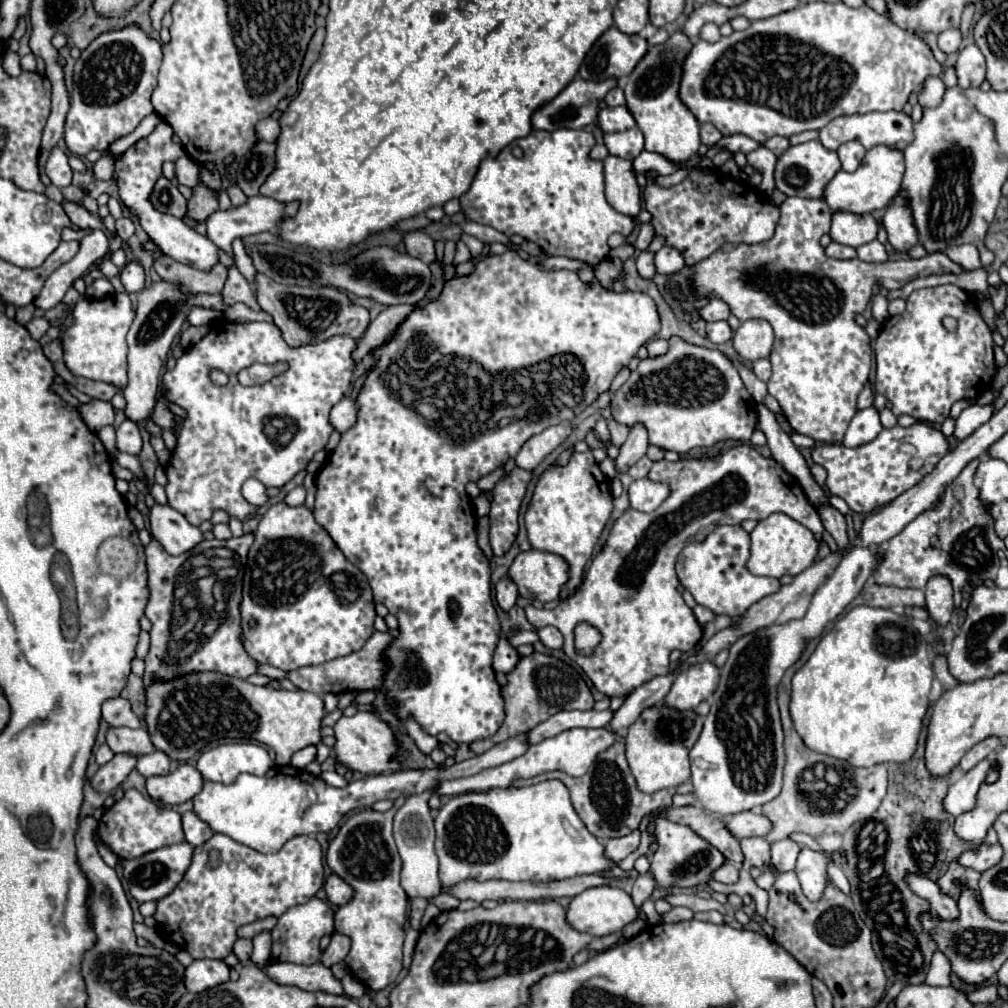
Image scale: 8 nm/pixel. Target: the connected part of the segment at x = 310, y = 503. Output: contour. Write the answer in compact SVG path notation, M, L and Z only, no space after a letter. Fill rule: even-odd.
M308 474L308 476L304 478L304 484L302 484L302 486L306 488L306 502L304 502L304 506L306 506L308 510L314 510L314 494L316 494L314 476L312 476L312 474Z

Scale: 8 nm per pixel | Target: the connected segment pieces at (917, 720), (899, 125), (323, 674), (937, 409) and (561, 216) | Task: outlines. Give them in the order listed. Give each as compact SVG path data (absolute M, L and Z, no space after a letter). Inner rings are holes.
M856 606L822 636L806 664L792 676L790 716L802 742L818 754L846 760L852 766L908 762L918 748L932 676L928 644L908 616L894 614L888 608Z
M870 112L870 114L860 114L860 116L840 116L840 118L828 122L818 132L818 140L828 150L838 150L840 144L850 142L850 140L858 140L866 150L872 146L878 146L878 144L886 144L886 146L904 150L914 140L914 126L912 126L910 116L906 116L904 112Z
M374 632L372 638L364 644L362 650L352 652L352 654L344 656L344 658L336 658L336 660L318 664L318 666L304 666L304 668L292 670L292 672L288 672L288 678L290 678L300 690L308 690L308 692L314 692L314 694L318 694L318 696L324 694L324 692L340 694L340 692L352 692L352 690L380 688L382 682L384 682L384 676L386 676L386 660L384 660L382 656L384 656L384 650L386 650L390 644L392 644L392 636L390 636L390 634Z
M952 284L914 290L906 300L906 310L884 322L873 346L876 361L874 388L892 402L892 412L896 416L908 414L916 420L942 424L950 416L954 402L962 398L976 400L996 374L990 328L982 320L972 296ZM946 316L956 318L956 332L948 332L942 326Z
M560 128L554 132L532 130L526 138L514 140L502 148L496 156L482 160L478 174L466 194L460 196L466 220L474 220L492 226L508 236L518 234L534 244L538 244L550 256L566 256L582 262L598 264L608 254L608 236L614 232L630 234L634 228L632 218L616 212L604 198L604 168L602 162L592 160L590 148L594 146L594 136L586 130Z

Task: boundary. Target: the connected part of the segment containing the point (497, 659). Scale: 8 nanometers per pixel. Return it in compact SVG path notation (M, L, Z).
M500 638L498 646L496 646L496 652L494 652L494 662L492 662L494 670L508 674L508 672L516 666L518 660L520 660L520 656L518 656L516 650L508 644L508 640L506 640L506 638Z

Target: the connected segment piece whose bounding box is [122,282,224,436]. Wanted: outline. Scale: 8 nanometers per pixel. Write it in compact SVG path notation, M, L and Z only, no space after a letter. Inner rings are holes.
M154 282L150 288L146 288L138 294L136 318L128 332L128 348L130 348L130 352L128 352L128 384L122 390L122 394L126 398L126 408L124 408L126 418L136 424L142 424L150 436L162 436L162 430L158 428L158 424L152 418L154 406L156 406L156 394L158 394L158 386L160 386L160 378L164 372L164 360L168 356L168 350L170 350L174 338L180 334L182 324L186 322L186 316L192 306L224 310L222 296L204 294L204 296L194 296L192 300L188 300L188 296L184 296L180 292L180 288L176 288L176 284L168 284L168 282Z

